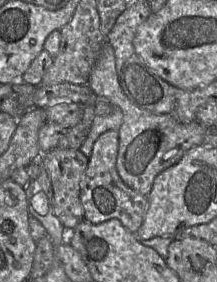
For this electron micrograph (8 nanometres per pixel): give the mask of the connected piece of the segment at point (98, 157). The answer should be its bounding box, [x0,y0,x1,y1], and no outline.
[80,132,148,233]

